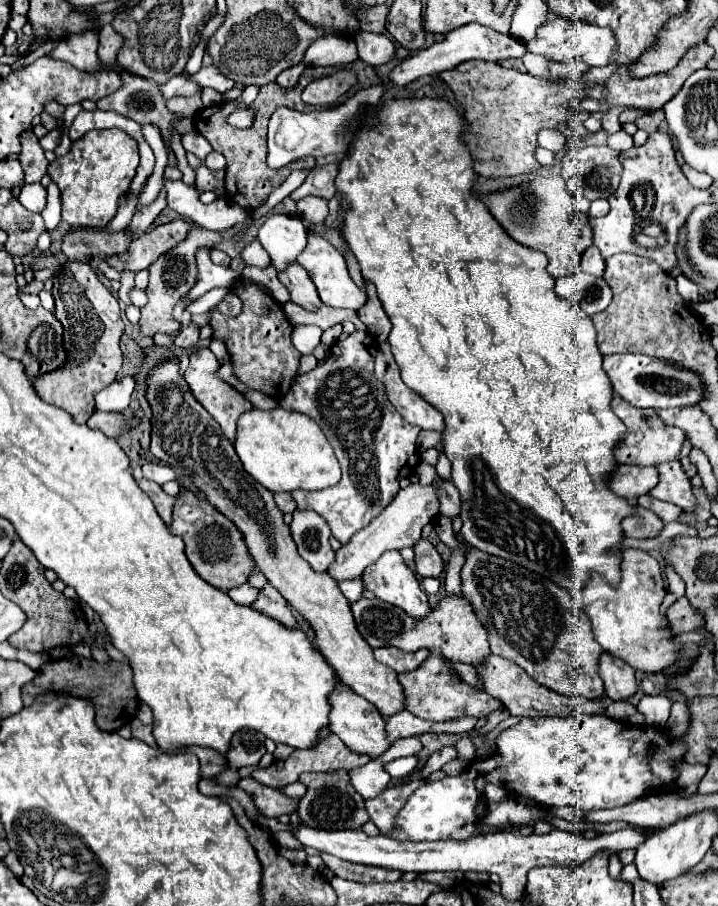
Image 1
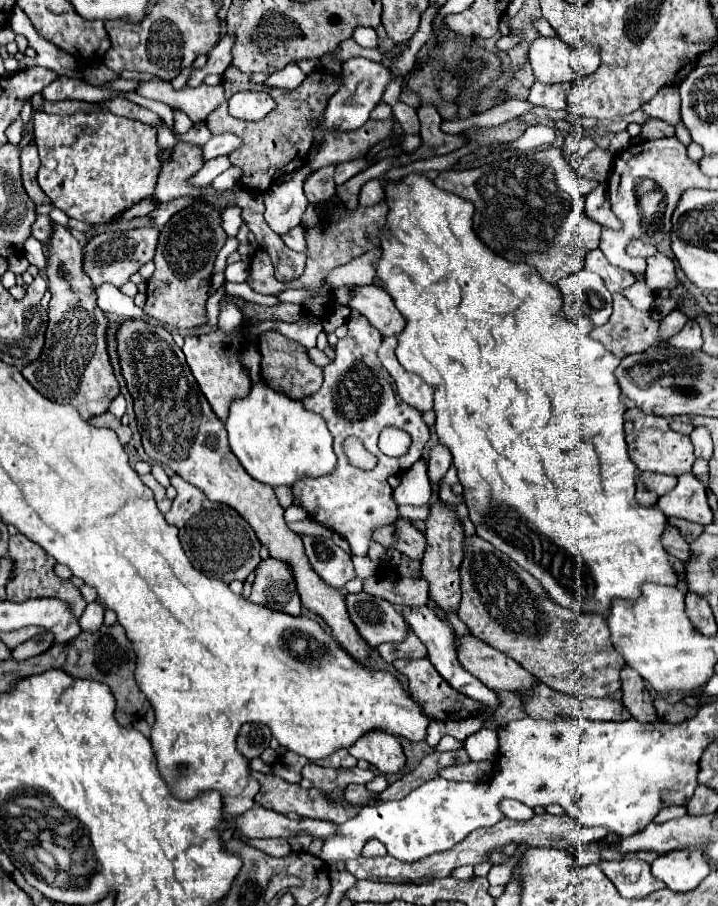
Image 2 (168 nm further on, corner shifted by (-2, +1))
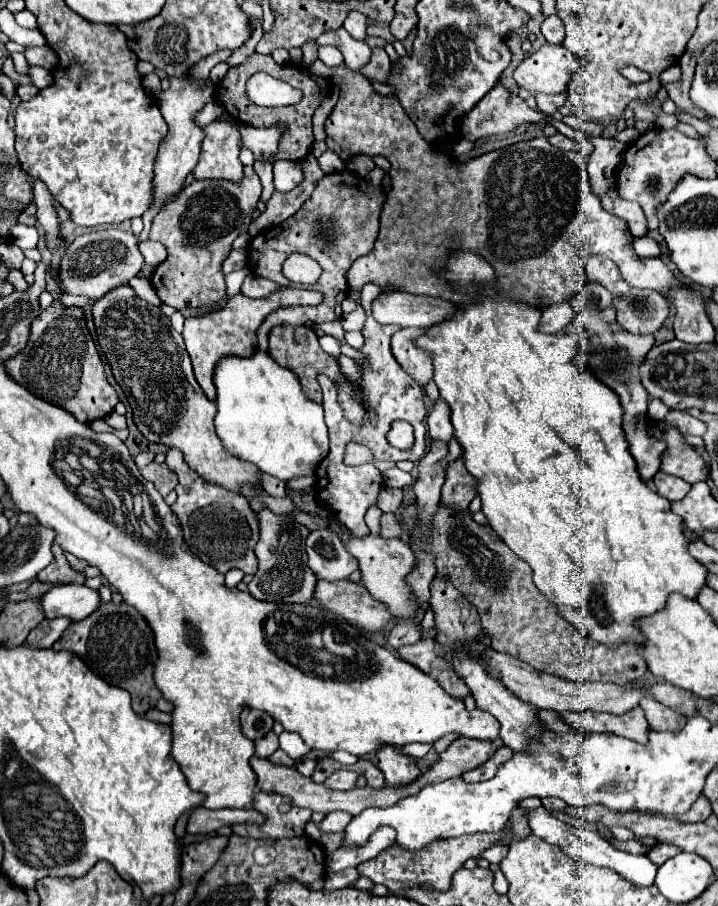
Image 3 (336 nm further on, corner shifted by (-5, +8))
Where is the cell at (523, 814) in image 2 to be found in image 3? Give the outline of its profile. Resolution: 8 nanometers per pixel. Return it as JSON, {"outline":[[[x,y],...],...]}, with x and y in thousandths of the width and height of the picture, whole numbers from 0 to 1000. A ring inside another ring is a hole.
{"outline":[[[759,891],[751,893],[731,893],[734,897],[734,906],[740,913],[740,919],[759,926],[767,933],[781,933],[781,939],[787,939],[787,944],[792,944],[801,950],[812,950],[829,957],[845,957],[854,959],[857,964],[862,964],[868,970],[873,970],[876,975],[884,977],[909,977],[912,975],[912,964],[915,964],[915,955],[909,950],[904,950],[898,944],[882,944],[865,937],[857,937],[845,926],[840,926],[834,922],[834,917],[829,915],[818,915],[818,913],[801,913],[792,908],[779,906],[776,902],[770,902]]]}

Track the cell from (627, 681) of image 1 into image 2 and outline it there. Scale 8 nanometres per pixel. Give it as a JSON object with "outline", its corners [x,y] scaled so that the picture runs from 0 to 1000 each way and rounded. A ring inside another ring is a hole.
{"outline":[[[875,735],[866,740],[866,766],[869,766],[866,777],[880,788],[880,792],[886,792],[891,797],[916,795],[911,775],[905,770],[905,764],[903,764],[897,751]]]}

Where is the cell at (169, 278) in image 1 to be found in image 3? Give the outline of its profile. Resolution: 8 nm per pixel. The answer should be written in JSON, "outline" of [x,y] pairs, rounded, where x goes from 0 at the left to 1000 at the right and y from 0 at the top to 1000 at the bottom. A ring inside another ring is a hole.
{"outline":[[[341,184],[333,204],[319,200],[269,200],[233,220],[233,226],[219,235],[208,255],[208,264],[227,268],[233,275],[233,286],[210,304],[210,315],[224,334],[255,343],[297,339],[311,332],[313,310],[308,290],[319,281],[325,264],[344,255],[364,211],[366,204],[358,191],[352,184]]]}

